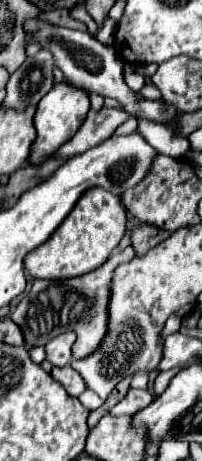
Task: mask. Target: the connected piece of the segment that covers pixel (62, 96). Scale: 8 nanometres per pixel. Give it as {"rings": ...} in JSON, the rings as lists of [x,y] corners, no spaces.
{"rings":[[[66,80],[60,82],[60,84],[54,84],[52,92],[48,92],[38,102],[38,110],[36,110],[36,116],[34,116],[38,138],[32,144],[30,162],[32,164],[42,164],[44,160],[48,160],[56,152],[56,148],[60,148],[64,142],[68,142],[74,136],[76,128],[80,128],[80,124],[84,122],[84,116],[86,116],[88,110],[90,110],[90,100],[88,100],[86,90],[74,88]]]}

